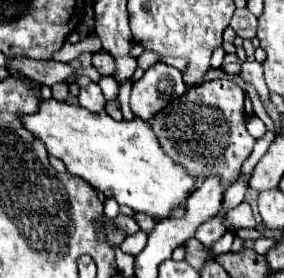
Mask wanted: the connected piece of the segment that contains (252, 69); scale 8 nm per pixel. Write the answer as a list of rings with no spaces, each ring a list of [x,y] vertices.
[[[244,62],[242,66],[240,66],[240,74],[238,74],[244,82],[250,82],[256,90],[258,90],[258,94],[260,94],[260,98],[262,98],[262,102],[268,102],[268,86],[266,86],[266,82],[264,82],[264,70],[262,70],[262,64],[258,64],[258,62]]]

